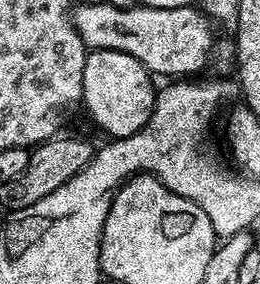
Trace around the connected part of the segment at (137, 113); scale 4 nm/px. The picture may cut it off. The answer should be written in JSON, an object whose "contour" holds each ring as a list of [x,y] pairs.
{"contour":[[[95,48],[87,51],[86,61],[84,62],[84,82],[82,83],[82,104],[88,115],[94,119],[94,124],[102,132],[107,132],[107,137],[115,140],[123,140],[148,122],[148,118],[154,109],[154,98],[156,95],[156,84],[152,79],[151,72],[132,54],[120,54],[120,50],[100,50]]]}

